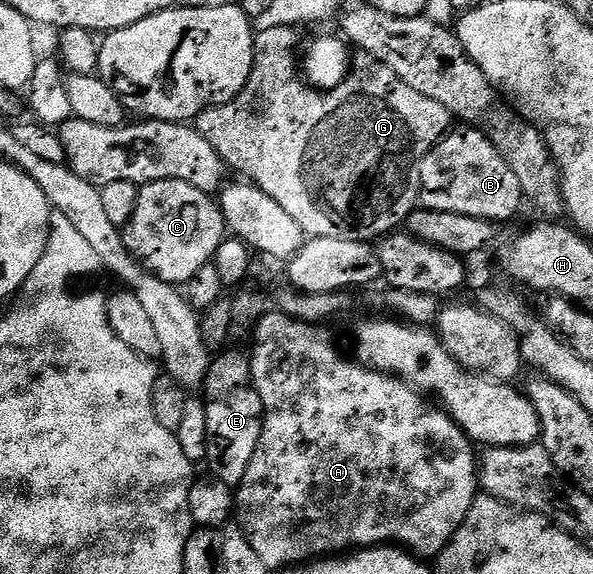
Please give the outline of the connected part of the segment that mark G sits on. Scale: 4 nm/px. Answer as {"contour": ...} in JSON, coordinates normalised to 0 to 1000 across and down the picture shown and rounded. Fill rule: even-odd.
{"contour":[[[460,45],[460,52],[437,56],[430,66],[430,118],[423,124],[423,143],[410,153],[410,160],[398,174],[386,181],[371,181],[361,188],[349,188],[337,202],[331,202],[325,221],[352,247],[366,268],[374,275],[384,294],[405,300],[405,308],[415,310],[460,352],[467,352],[476,362],[494,369],[494,380],[511,397],[519,413],[530,415],[589,415],[590,418],[617,418],[621,422],[637,420],[654,408],[664,406],[685,385],[695,369],[702,368],[712,343],[710,289],[715,275],[735,256],[750,235],[759,232],[766,214],[766,202],[754,186],[744,185],[727,171],[717,169],[708,159],[696,157],[680,139],[669,136],[661,118],[653,118],[637,110],[632,122],[619,125],[597,120],[568,152],[553,157],[526,153],[523,146],[497,134],[501,125],[501,98],[497,105],[496,84],[504,77],[506,51],[487,45]],[[538,362],[551,362],[551,383],[538,383]]]}

